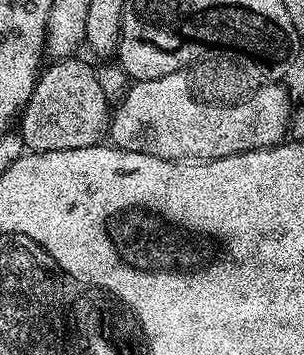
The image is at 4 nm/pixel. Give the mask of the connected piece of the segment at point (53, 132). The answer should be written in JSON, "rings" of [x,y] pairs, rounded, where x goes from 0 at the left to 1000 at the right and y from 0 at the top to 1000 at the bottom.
{"rings":[[[194,166],[145,192],[109,268],[69,310],[56,363],[79,411],[109,431],[263,420],[329,406],[359,363],[359,299],[319,234],[319,203],[263,166]]]}

